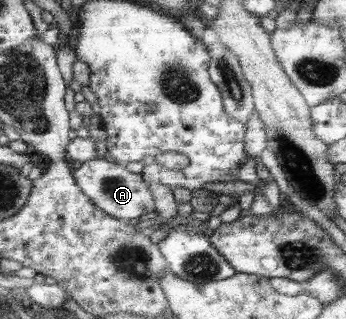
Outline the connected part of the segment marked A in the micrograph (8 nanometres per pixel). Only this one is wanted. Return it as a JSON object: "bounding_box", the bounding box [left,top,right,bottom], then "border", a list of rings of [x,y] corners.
{"bounding_box":[74,158,155,221],"border":[[[95,158],[82,163],[81,167],[74,171],[74,175],[83,193],[86,193],[95,205],[112,217],[127,221],[155,212],[155,195],[140,168],[120,164],[116,160]]]}

